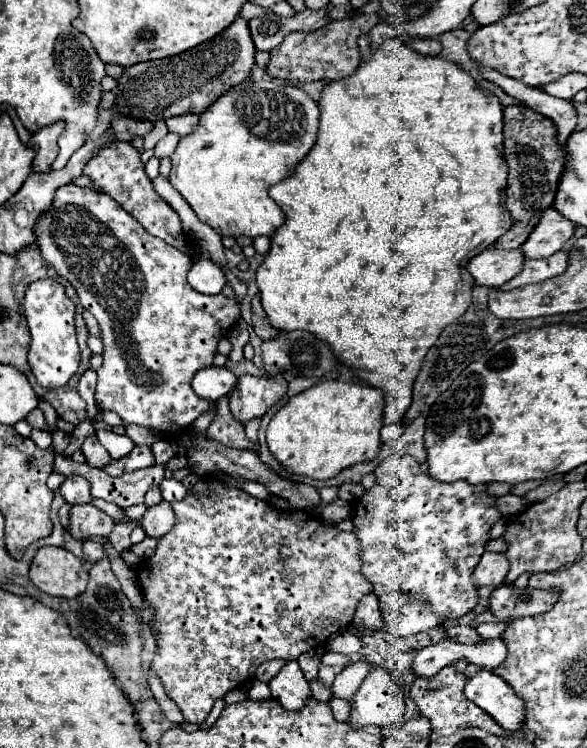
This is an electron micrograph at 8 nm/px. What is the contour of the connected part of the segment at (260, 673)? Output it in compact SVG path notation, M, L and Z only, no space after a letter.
M269 660L269 662L263 662L255 674L255 677L265 683L268 683L281 668L285 666L285 660Z

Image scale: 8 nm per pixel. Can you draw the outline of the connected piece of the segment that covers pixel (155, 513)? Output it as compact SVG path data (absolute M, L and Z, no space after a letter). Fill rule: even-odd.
M165 500L161 504L149 508L145 518L141 520L141 528L145 530L145 534L157 536L157 538L165 536L173 524L175 524L175 512L173 512L171 504Z

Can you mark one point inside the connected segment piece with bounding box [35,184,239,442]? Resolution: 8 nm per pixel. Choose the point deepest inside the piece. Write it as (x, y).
(157, 331)

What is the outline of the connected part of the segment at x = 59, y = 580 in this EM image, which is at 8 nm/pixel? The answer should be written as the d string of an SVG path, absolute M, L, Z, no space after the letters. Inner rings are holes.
M43 546L37 550L29 578L43 592L61 598L75 598L87 588L87 574L81 560L65 548Z

